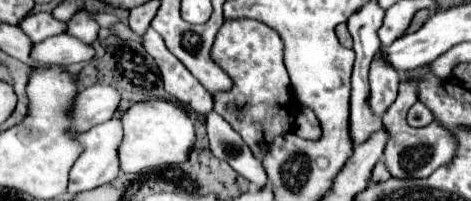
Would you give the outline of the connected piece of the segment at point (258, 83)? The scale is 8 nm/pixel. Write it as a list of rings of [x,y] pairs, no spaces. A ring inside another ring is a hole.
[[[225,20],[215,36],[211,56],[233,78],[235,88],[227,94],[213,96],[213,110],[221,114],[235,132],[249,144],[253,154],[261,158],[271,140],[293,128],[299,114],[299,102],[293,96],[289,74],[283,62],[281,36],[259,20]]]

